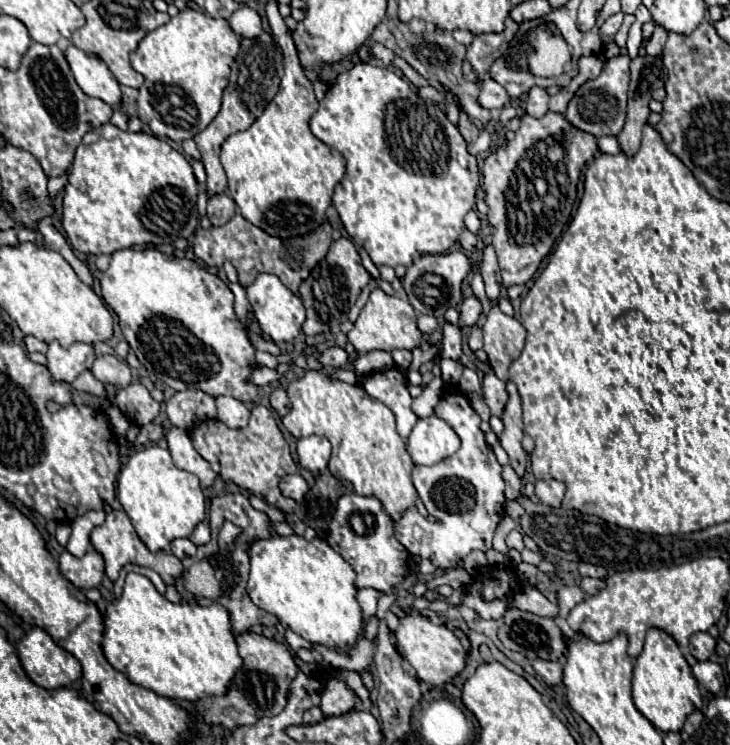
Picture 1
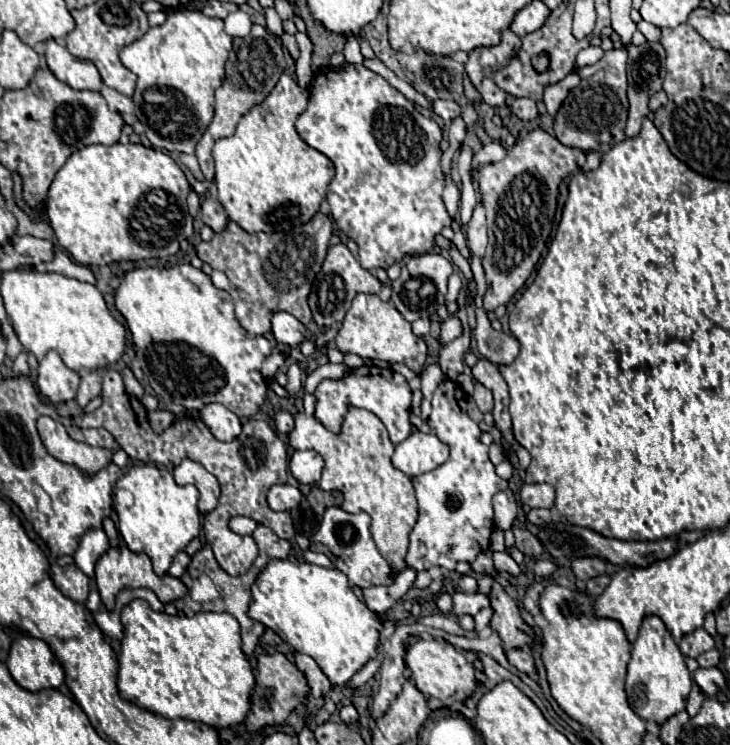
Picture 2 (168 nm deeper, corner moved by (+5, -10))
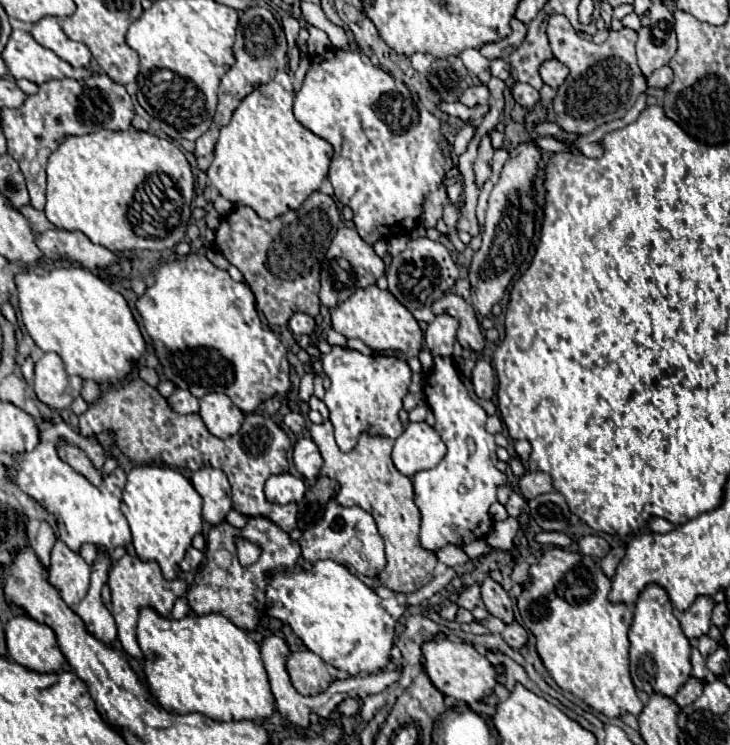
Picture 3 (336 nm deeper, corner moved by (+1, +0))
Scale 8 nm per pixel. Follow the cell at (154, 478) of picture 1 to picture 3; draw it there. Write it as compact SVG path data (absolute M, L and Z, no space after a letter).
M139 465L127 475L127 487L123 491L121 511L129 521L133 533L133 547L141 561L157 561L163 579L175 579L179 573L179 563L191 541L201 533L201 497L193 489L191 481L185 479L177 469Z

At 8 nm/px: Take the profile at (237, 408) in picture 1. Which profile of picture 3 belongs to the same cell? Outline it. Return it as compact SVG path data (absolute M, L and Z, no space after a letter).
M207 393L199 399L199 403L199 417L203 419L209 433L219 439L235 435L241 423L245 421L243 411L237 405L233 405L233 401L225 393Z

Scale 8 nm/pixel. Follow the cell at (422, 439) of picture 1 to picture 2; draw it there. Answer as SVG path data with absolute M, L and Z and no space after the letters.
M415 431L395 447L393 465L409 477L437 469L449 459L449 447L431 433Z

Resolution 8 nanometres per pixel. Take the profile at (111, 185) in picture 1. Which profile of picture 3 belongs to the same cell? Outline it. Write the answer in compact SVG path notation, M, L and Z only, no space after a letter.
M93 131L87 135L67 135L63 137L61 145L49 155L49 163L47 163L47 205L45 205L45 215L47 219L59 227L59 229L67 229L67 231L83 231L93 243L107 247L111 251L139 251L139 249L149 249L149 251L161 251L161 249L171 249L175 247L187 231L187 225L191 221L191 199L193 199L193 173L189 167L189 161L185 159L185 155L181 153L181 149L173 143L167 141L163 137L157 137L153 133L145 133L145 131Z

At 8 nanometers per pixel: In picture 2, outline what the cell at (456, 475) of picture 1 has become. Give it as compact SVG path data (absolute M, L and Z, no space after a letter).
M443 379L433 393L433 411L429 415L429 429L443 443L449 443L451 457L435 471L413 477L413 487L419 503L419 517L409 533L407 565L417 571L429 567L443 567L453 571L459 561L473 563L481 551L489 549L489 539L495 529L491 499L501 489L507 489L507 481L499 479L495 465L489 461L487 445L479 441L479 427L469 419L459 405L463 389L451 379Z

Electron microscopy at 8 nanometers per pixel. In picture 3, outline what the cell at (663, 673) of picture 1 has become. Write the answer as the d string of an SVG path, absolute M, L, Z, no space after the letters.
M655 583L647 585L635 601L635 615L629 629L631 641L631 679L639 691L645 693L663 693L673 697L679 691L679 685L691 677L689 651L691 645L683 635L677 617L673 615L673 605L667 591Z

